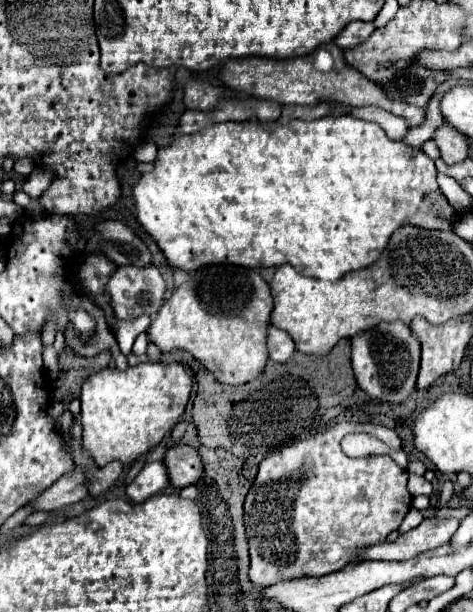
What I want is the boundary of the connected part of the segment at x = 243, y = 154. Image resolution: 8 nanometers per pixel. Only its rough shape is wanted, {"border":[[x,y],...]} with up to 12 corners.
{"border":[[350,115],[176,135],[132,189],[172,267],[340,279],[438,217]]}

